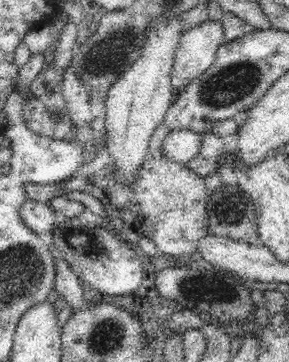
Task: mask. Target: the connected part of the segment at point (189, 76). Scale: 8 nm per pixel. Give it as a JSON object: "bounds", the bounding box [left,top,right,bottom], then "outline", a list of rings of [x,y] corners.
{"bounds":[172,20,223,91],"outline":[[[206,20],[194,28],[186,27],[175,47],[172,89],[182,91],[193,79],[200,77],[215,60],[218,48],[223,43],[222,20]]]}

